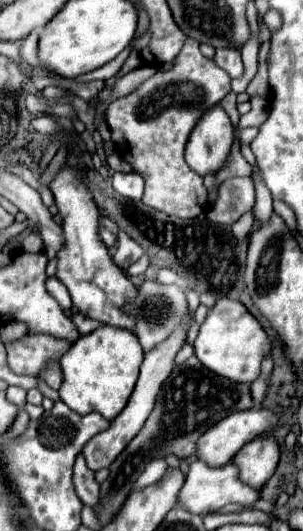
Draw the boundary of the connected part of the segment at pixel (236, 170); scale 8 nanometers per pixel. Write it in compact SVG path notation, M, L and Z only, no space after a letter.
M235 139L235 143L233 143L233 153L231 153L231 159L229 159L229 167L217 175L217 185L223 183L223 181L229 179L229 177L249 175L249 173L251 173L251 165L243 159L243 155L241 155L241 151L239 151L239 141Z

